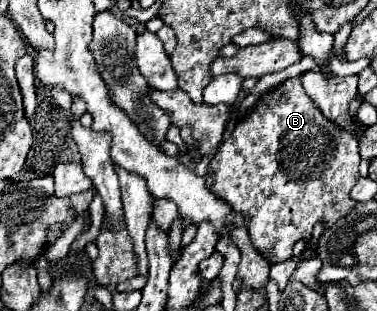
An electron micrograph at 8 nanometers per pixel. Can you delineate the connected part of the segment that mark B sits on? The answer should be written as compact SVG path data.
M293 77L293 79L287 79L285 83L281 83L279 87L267 91L263 97L259 97L257 105L253 107L253 111L245 117L241 117L231 133L231 137L227 141L223 141L223 145L219 147L219 151L215 153L215 157L211 159L209 167L211 167L211 177L213 177L213 183L211 183L211 191L215 195L219 195L221 199L225 199L235 211L241 211L245 215L251 217L251 223L249 223L249 233L251 233L251 241L255 245L255 249L259 253L263 253L265 257L269 257L273 263L279 263L279 261L287 261L293 253L293 245L297 241L305 241L305 247L311 249L311 229L315 227L315 223L325 223L327 229L331 225L335 225L335 221L339 221L341 217L347 217L347 213L351 213L351 209L355 209L357 201L351 199L351 189L353 185L357 183L359 179L359 161L361 161L361 155L359 155L359 147L357 147L357 137L353 133L345 133L343 129L339 129L335 123L331 123L327 117L323 117L323 113L313 105L313 101L309 101L307 93L303 91L303 85L299 83L299 77Z

